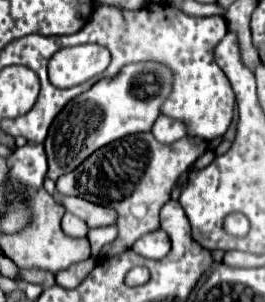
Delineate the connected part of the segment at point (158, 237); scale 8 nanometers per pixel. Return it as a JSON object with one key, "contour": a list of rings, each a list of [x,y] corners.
{"contour":[[[157,230],[157,232],[151,232],[151,234],[143,236],[139,242],[135,242],[133,250],[143,258],[161,260],[161,258],[165,258],[169,254],[171,240],[163,230]]]}

